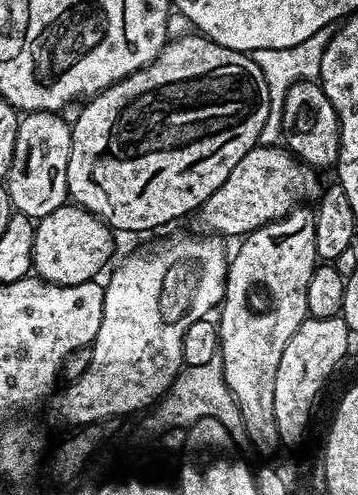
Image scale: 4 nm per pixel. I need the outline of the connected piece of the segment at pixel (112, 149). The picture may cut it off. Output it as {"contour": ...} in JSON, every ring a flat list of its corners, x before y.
{"contour":[[191,34,184,35,181,39,169,38,158,53,158,57,150,61,150,65,130,73,122,81,105,87,97,95,91,96,83,104,85,107,81,109,76,123,74,119,71,124,72,144,68,166,68,194,71,202,75,206,84,207,92,215,100,216,113,232,152,231,155,227,164,227,167,223,172,223,175,219,190,214,191,211,192,214,199,212,201,205,210,197,210,193,214,193,214,189,218,189,218,185,222,185,222,181,230,177,234,165,238,165,238,161,246,157,248,150,260,143,262,125,266,125,266,117,270,113,270,89,266,85,266,77,262,77,262,69,258,69,251,54,226,49,226,45,218,45,202,34]]}

